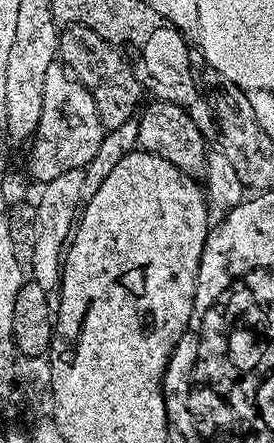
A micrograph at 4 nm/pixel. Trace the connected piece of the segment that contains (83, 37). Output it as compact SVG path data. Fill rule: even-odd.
M85 24L65 26L59 32L58 47L61 62L91 91L95 106L98 107L100 122L103 123L105 130L122 128L132 113L134 112L134 115L139 110L138 101L141 95L144 95L144 88L129 58L119 46L112 45Z

